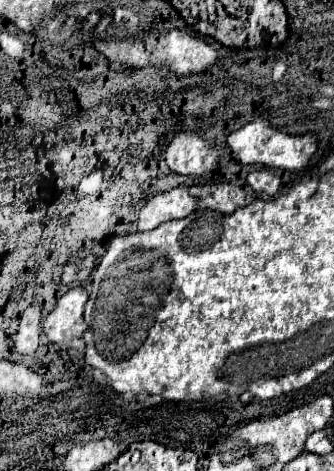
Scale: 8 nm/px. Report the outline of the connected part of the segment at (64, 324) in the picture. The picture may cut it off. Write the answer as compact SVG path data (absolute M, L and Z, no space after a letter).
M82 287L70 289L62 295L50 315L44 319L42 329L50 343L70 343L76 337L82 337L86 331L84 323L84 303L88 301L88 293Z

